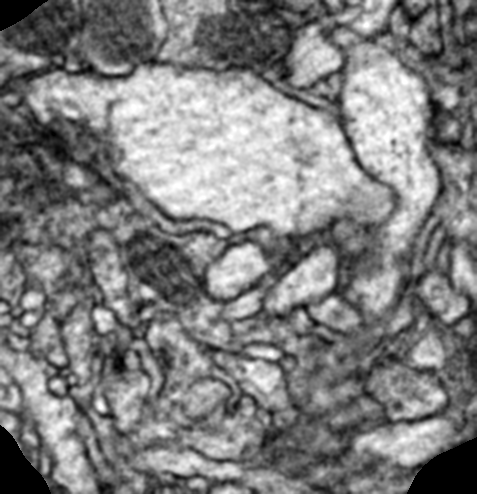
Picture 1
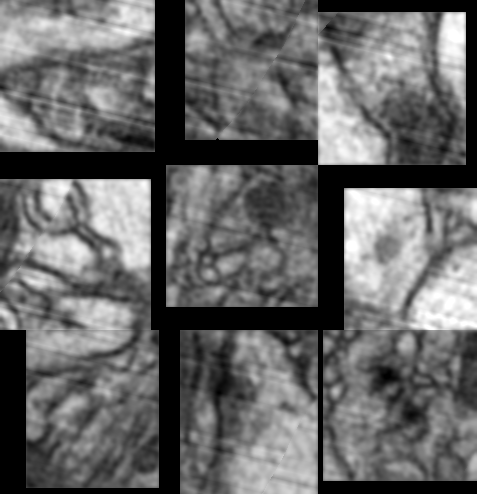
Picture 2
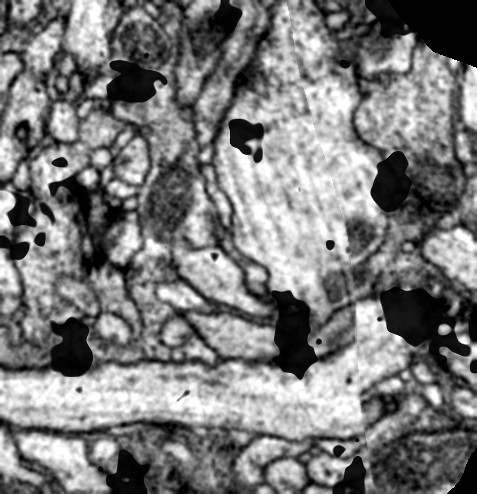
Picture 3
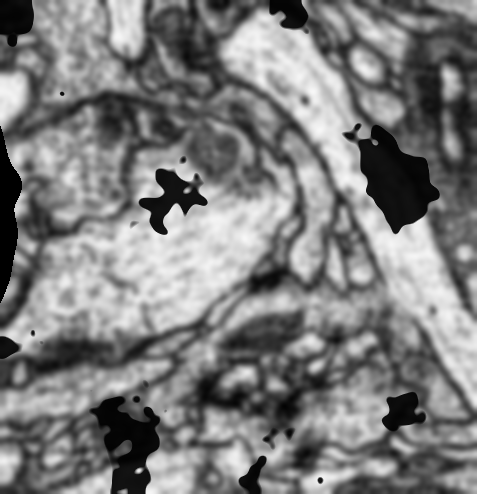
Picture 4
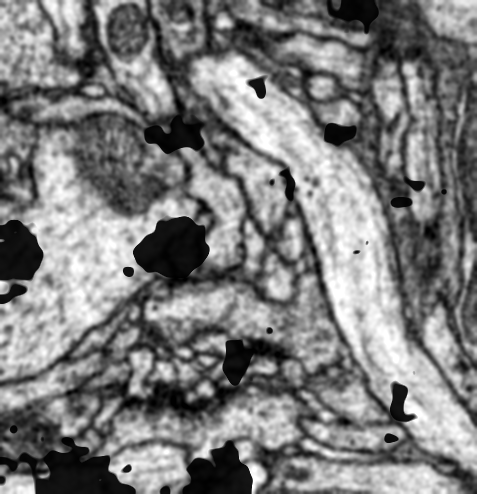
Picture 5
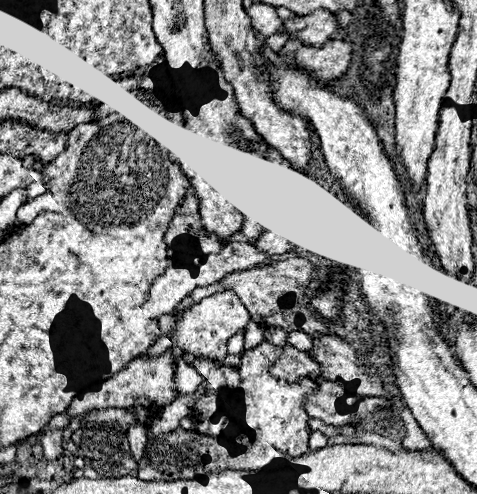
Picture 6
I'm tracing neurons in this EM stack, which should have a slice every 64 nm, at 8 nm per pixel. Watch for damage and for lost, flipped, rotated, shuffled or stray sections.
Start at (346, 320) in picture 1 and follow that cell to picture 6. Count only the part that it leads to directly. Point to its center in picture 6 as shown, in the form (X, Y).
(276, 241)

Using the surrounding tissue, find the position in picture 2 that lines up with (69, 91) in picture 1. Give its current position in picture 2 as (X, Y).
(271, 363)

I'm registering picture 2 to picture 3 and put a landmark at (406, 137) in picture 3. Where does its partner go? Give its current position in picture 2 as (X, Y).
(388, 89)

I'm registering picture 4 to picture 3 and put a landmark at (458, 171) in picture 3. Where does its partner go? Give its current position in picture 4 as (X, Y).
(90, 102)

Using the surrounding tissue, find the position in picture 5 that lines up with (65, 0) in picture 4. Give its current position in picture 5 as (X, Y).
(2, 26)

